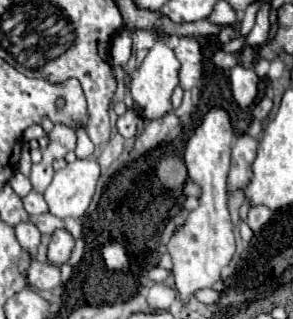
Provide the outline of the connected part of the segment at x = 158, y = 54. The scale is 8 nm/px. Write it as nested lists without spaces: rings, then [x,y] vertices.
[[[154,31],[154,45],[150,47],[148,55],[144,57],[142,65],[136,69],[136,73],[132,75],[132,83],[130,83],[130,91],[134,97],[134,105],[138,107],[140,115],[144,119],[158,119],[162,115],[166,115],[166,111],[172,111],[172,91],[178,87],[180,79],[178,79],[178,71],[180,71],[180,61],[176,59],[172,47],[168,45],[170,35],[164,35],[160,31]]]

